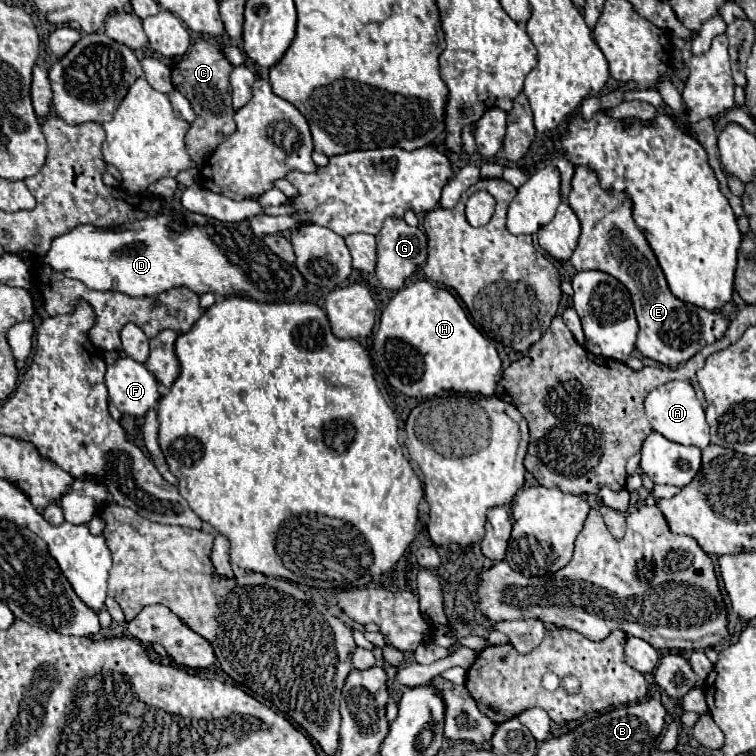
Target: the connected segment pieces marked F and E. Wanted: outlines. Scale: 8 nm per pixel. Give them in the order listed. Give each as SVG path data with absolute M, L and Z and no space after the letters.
M120 357L106 369L106 387L110 401L132 417L144 417L150 407L158 403L158 381L146 365Z
M576 165L566 203L572 207L582 227L578 247L570 263L576 271L608 273L630 291L640 325L636 349L644 357L674 369L694 357L704 345L710 345L724 335L728 329L724 315L684 303L670 293L654 251L632 219L632 199L626 193L602 189L594 169Z

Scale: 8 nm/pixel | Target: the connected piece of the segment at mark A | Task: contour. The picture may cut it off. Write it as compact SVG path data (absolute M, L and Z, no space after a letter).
M670 381L662 387L656 387L654 391L648 393L648 397L644 401L644 409L646 409L646 417L652 425L652 429L658 431L660 435L664 435L666 439L670 439L674 443L682 443L682 445L696 445L700 449L704 449L710 443L706 415L704 415L700 401L696 399L696 393L690 383Z

